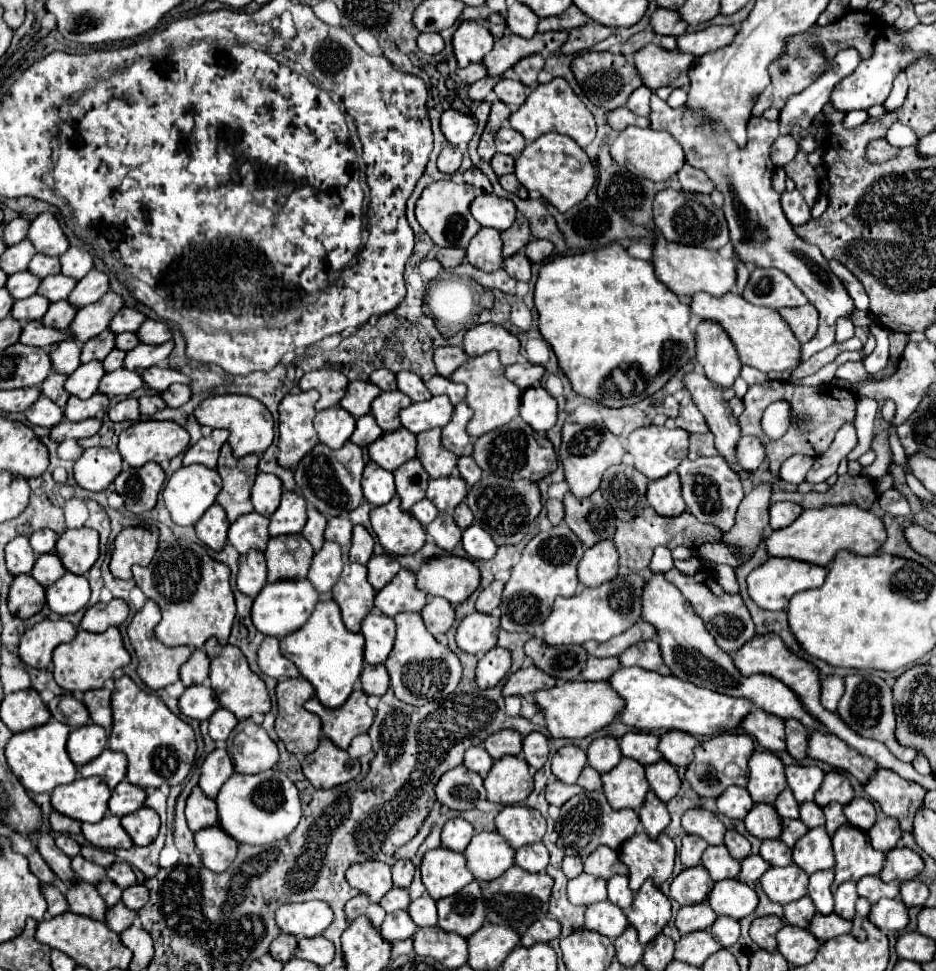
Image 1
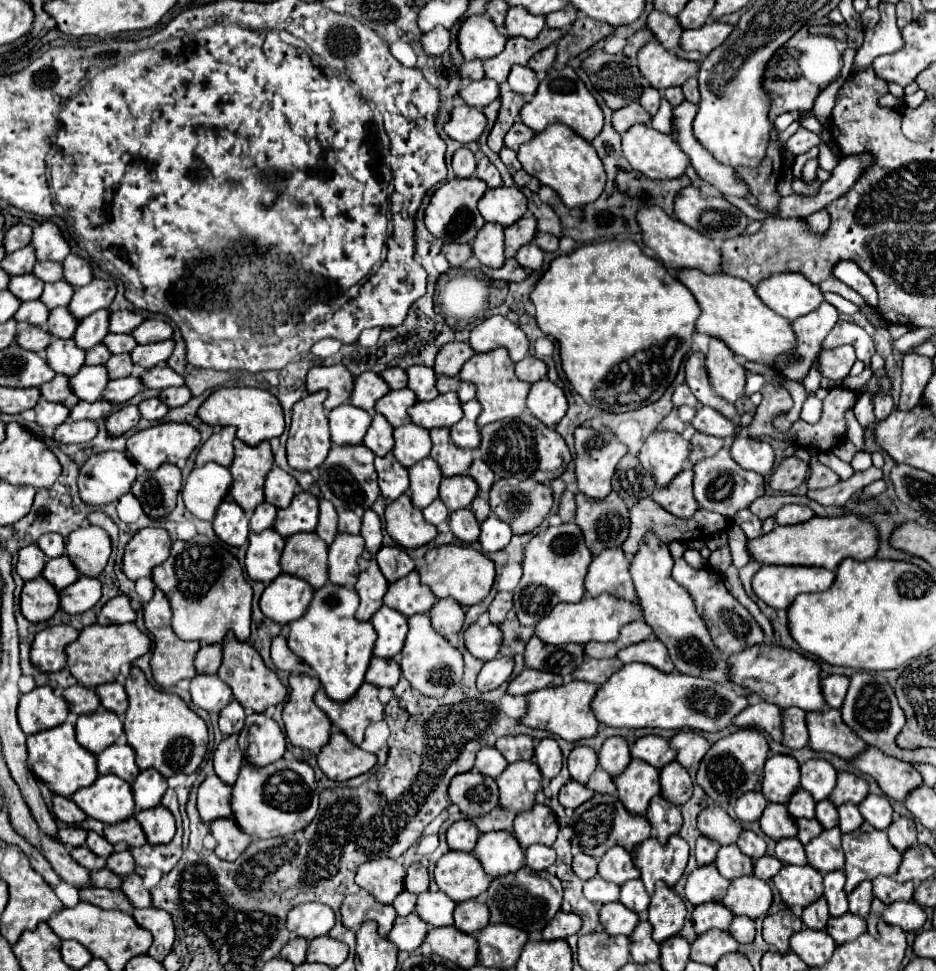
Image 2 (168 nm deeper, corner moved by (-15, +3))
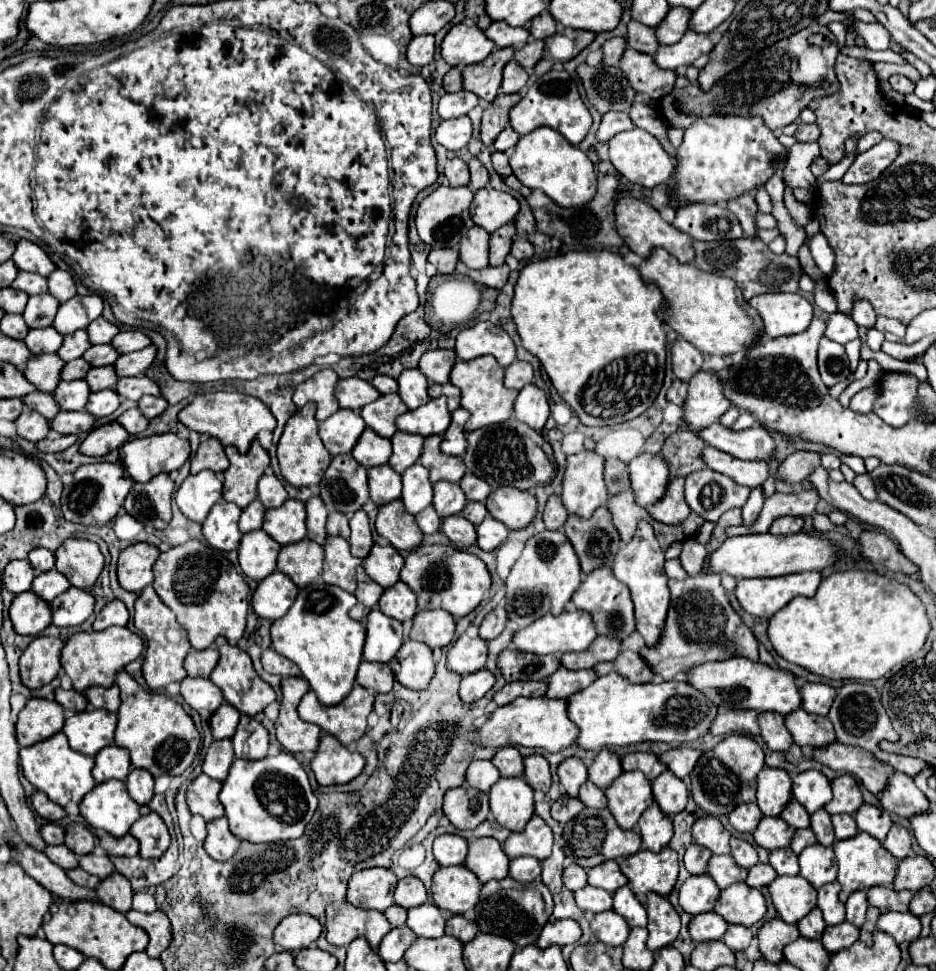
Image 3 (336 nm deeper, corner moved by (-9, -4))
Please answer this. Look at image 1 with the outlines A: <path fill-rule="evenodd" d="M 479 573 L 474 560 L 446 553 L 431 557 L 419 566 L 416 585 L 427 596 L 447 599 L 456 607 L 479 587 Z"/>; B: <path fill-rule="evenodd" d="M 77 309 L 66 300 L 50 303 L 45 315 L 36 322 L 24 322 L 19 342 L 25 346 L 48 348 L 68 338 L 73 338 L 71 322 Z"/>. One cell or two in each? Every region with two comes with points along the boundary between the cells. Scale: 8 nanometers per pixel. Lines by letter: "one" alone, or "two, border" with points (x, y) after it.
A: one
B: two, border (40, 319), (46, 326), (50, 326), (53, 329), (69, 330)

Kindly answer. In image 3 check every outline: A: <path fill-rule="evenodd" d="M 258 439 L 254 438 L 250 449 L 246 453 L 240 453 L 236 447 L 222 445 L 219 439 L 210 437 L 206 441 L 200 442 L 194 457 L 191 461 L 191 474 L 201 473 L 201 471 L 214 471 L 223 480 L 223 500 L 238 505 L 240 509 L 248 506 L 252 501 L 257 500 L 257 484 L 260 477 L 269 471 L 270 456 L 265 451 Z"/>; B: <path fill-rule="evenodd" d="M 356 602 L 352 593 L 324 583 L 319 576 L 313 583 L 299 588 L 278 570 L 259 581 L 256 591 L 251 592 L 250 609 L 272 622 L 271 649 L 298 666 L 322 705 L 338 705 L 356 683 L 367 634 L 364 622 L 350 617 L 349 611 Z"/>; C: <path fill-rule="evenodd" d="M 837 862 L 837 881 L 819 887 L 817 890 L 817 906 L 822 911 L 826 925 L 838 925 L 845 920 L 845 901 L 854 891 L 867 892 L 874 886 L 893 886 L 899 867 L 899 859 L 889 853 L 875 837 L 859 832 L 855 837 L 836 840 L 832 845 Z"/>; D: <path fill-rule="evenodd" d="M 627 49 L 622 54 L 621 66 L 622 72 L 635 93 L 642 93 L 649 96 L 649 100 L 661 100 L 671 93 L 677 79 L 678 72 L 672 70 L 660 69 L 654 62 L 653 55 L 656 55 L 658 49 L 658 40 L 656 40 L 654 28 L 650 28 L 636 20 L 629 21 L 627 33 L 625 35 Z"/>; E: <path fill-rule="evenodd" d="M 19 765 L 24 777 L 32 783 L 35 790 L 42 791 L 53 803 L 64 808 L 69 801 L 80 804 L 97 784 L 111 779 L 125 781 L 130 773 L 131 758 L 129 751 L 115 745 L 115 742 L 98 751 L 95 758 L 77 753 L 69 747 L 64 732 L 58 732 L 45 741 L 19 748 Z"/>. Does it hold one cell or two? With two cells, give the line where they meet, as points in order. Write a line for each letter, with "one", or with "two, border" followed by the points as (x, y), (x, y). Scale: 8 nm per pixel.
A: two, border (225, 446), (224, 451), (228, 465), (221, 475)
B: two, border (299, 588), (296, 597), (287, 611), (280, 618), (276, 618), (272, 622)
C: two, border (837, 879), (840, 885), (838, 898), (844, 904)
D: two, border (627, 48), (634, 48), (652, 56)
E: two, border (95, 758), (91, 775), (96, 784)

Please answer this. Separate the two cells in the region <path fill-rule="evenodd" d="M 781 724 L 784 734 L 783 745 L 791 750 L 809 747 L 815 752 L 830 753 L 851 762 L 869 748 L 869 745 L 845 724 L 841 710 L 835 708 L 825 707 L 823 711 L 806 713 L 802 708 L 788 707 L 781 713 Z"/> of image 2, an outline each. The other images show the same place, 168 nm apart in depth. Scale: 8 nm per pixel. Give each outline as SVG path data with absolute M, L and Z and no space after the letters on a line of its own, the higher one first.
M788 707L781 713L783 724L783 745L791 750L807 748L809 730L807 728L807 713L802 708Z
M825 707L819 712L807 713L807 728L811 750L818 753L830 753L851 762L869 745L849 728L842 718L841 710Z

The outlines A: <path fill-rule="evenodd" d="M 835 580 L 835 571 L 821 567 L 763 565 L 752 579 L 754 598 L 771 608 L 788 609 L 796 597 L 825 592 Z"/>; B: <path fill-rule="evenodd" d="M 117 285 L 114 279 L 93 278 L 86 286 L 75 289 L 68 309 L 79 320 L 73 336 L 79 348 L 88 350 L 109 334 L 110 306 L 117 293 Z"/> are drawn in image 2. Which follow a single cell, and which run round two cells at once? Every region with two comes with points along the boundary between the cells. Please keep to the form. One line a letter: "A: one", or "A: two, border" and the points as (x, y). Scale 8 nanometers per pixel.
A: one
B: two, border (109, 307), (102, 307), (93, 311), (79, 321)

